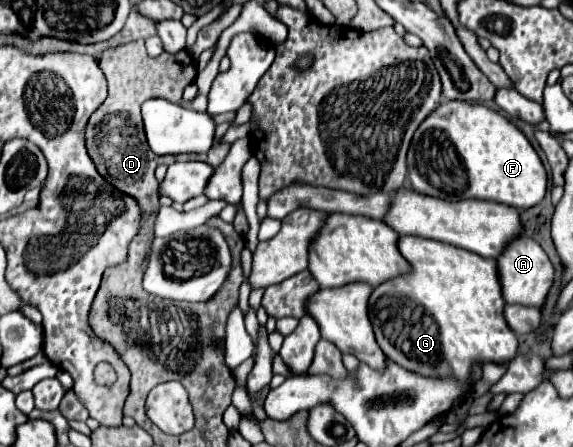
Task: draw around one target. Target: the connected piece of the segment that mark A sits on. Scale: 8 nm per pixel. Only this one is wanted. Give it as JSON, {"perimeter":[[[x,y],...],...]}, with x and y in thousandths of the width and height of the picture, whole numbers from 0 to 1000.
{"perimeter":[[[913,523],[867,577],[867,586],[871,586],[871,617],[874,617],[881,676],[909,680],[909,685],[934,685],[944,694],[955,676],[955,658],[969,626],[969,595],[962,591],[951,559],[934,537]]]}

